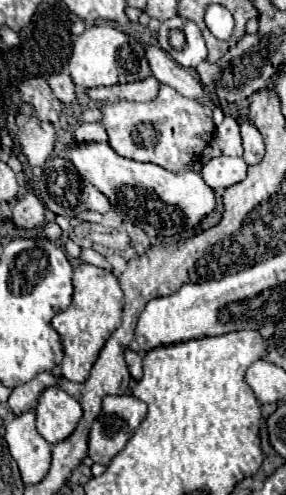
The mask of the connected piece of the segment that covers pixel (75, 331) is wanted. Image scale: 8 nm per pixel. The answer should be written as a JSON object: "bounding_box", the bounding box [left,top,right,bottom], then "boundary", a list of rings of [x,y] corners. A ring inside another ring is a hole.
{"bounding_box":[52,264,122,382],"boundary":[[[80,264],[74,268],[74,296],[72,304],[52,318],[52,328],[62,336],[64,360],[60,364],[60,372],[70,382],[86,382],[102,346],[110,338],[110,334],[122,322],[122,290],[118,278],[92,264]]]}

